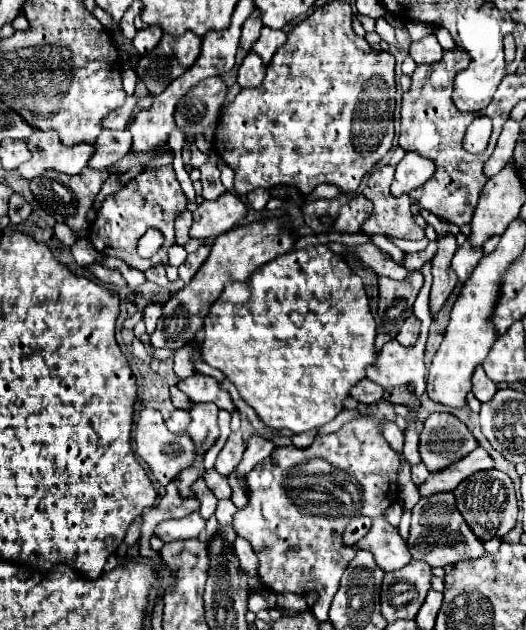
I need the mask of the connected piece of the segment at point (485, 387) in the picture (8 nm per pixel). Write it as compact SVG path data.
M478 366L478 370L474 370L474 378L472 378L474 396L480 402L488 402L488 400L492 400L496 390L498 390L498 384L490 382L490 378L486 378L486 372L482 370L482 366Z

